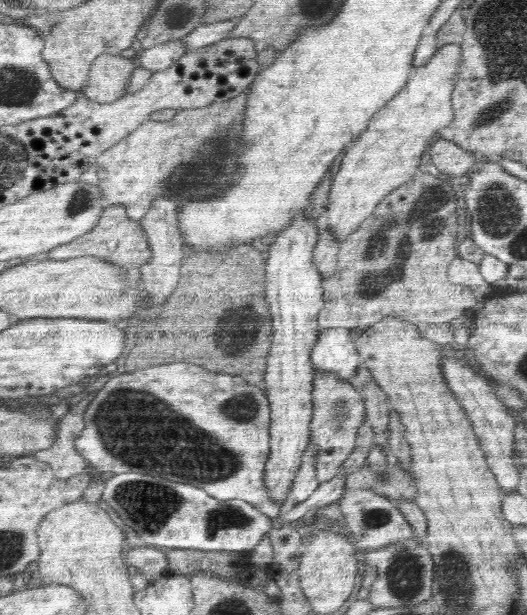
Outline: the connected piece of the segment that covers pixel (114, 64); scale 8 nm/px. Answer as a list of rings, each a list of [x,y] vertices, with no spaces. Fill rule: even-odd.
[[[102,53],[94,59],[87,84],[80,92],[96,103],[112,103],[126,95],[131,73],[138,66],[135,57]]]

